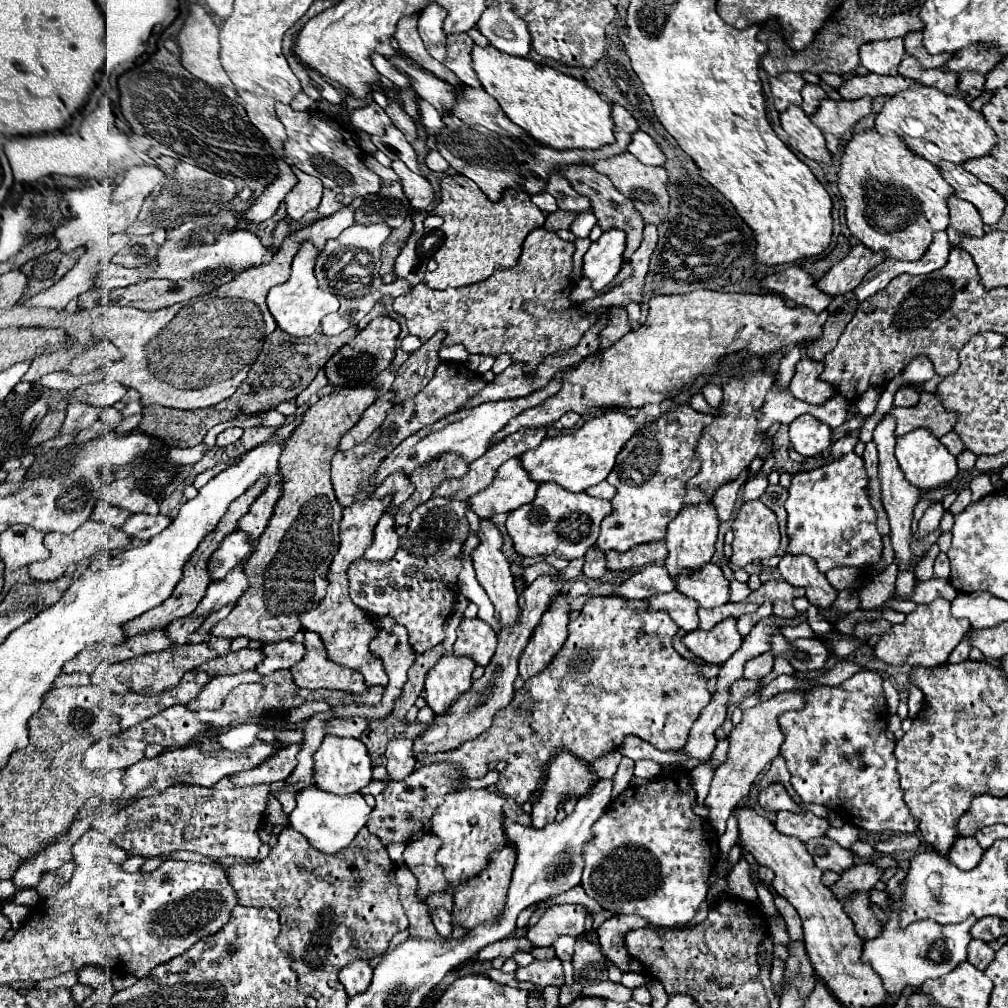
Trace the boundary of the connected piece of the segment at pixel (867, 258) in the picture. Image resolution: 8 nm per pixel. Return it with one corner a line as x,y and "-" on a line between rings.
856,245
848,253
848,257
836,263
816,285
832,297
854,291
856,285
860,285
862,277
876,265
880,265
884,259
886,259
884,253
870,251
866,245

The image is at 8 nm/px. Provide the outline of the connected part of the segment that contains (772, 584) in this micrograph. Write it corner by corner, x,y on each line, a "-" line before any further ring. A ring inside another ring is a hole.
766,581
762,583
760,587
760,603
764,603
766,599
768,601
794,601
796,597
804,597
804,587
792,587
788,581

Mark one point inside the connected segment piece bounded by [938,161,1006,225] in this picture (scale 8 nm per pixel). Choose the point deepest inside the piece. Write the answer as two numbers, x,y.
990,205

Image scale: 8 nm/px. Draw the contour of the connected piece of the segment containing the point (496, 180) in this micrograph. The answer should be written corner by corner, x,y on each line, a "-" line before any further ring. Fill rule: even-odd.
612,105
612,119
615,124
614,134
616,140
608,147
600,147
598,151
556,151
550,147
524,147
518,141
512,141
508,137
500,137
484,127
476,127
476,125
466,125
462,123
458,117
454,115
444,115
444,123
446,129
438,135
438,143
436,149
438,153
450,163
452,169
456,169
460,175
472,179
490,201
498,201
502,197
502,191
508,187
522,187
528,195
534,193
542,193
546,189
548,183
548,175
554,171
554,167
562,167
562,165
570,165
570,163
594,163
596,159
606,159
618,153
624,153
632,131
638,129
636,119
622,107
622,105

